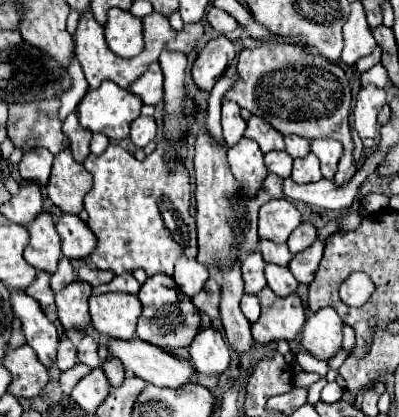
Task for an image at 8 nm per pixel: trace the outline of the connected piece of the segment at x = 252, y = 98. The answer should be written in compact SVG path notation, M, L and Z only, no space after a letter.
M277 43L243 49L237 71L241 77L225 95L225 99L235 101L237 105L249 109L253 115L263 117L283 135L295 133L305 139L319 135L341 141L347 149L339 161L339 171L335 173L333 183L337 187L349 183L349 179L355 175L355 163L353 141L349 133L351 89L343 67L339 63L325 61L321 55L303 51L301 47Z

